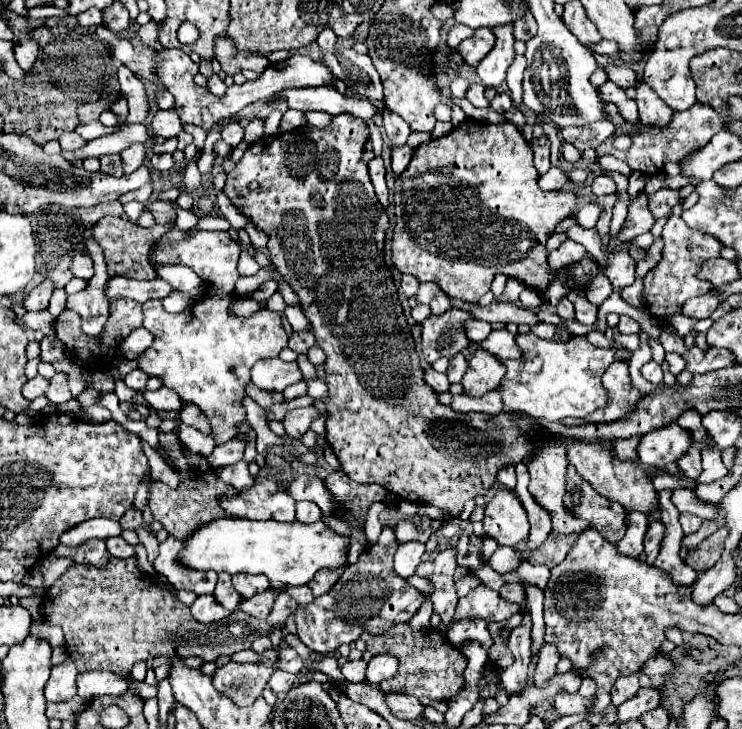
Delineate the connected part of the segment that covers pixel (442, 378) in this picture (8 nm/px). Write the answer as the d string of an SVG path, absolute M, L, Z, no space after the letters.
M433 368L425 370L425 382L435 390L435 392L447 392L449 390L449 380L445 374L435 372Z

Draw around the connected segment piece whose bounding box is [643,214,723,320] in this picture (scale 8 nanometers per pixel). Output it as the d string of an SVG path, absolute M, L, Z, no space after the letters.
M671 214L665 228L663 228L663 252L661 252L661 262L647 272L645 280L643 280L643 306L647 308L647 312L659 320L663 320L667 314L679 314L681 306L693 298L693 296L701 296L707 294L711 290L709 282L701 282L697 278L697 270L701 268L701 262L705 262L705 258L713 258L719 256L719 250L723 248L717 238L713 236L705 236L701 232L695 232L693 228L685 226L681 222L681 218L677 214Z

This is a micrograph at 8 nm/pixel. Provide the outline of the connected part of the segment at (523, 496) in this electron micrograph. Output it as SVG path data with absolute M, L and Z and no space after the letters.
M521 462L521 464L515 466L515 470L517 470L517 488L515 488L515 492L517 492L527 512L527 518L531 522L531 534L529 534L527 548L523 552L519 552L521 562L527 562L531 558L531 552L541 548L541 544L549 536L549 532L551 532L551 518L549 518L549 514L545 514L545 510L541 510L541 506L535 502L535 499L528 491L530 476L529 472L527 472L527 464Z

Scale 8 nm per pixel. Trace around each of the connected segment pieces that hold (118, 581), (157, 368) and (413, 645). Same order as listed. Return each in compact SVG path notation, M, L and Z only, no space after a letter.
M109 558L107 566L95 568L84 564L73 564L55 583L59 583L59 596L65 593L65 600L57 598L57 608L49 610L49 624L57 624L65 632L65 642L71 648L71 658L77 664L79 672L87 670L111 670L115 674L127 676L131 666L139 660L149 660L155 656L199 656L205 662L215 662L219 656L231 656L241 650L249 650L251 644L261 636L271 636L277 628L285 624L269 626L267 620L257 620L241 610L235 610L221 624L205 626L191 616L189 606L179 602L169 590L161 588L151 576L143 574L137 568L137 558Z
M173 228L167 232L153 248L149 262L151 264L185 264L191 266L197 276L201 276L209 284L209 294L205 300L197 302L197 310L185 310L181 314L169 314L163 310L161 300L149 300L143 304L145 320L143 326L155 336L153 346L137 358L139 368L145 370L149 376L159 376L163 378L165 386L175 390L185 402L193 402L201 408L203 414L207 414L211 426L213 426L213 436L217 444L227 442L229 438L243 438L237 432L237 424L245 420L245 408L241 400L245 398L245 386L249 382L249 372L251 366L261 360L261 358L271 358L279 356L279 352L287 346L287 334L281 324L281 316L277 312L257 312L251 318L237 318L227 312L227 306L235 298L235 282L239 280L237 272L237 260L239 260L239 240L233 240L229 232L203 232L203 230L191 230L183 232Z
M397 624L393 630L387 630L385 634L373 636L363 634L361 636L365 644L377 644L377 654L391 654L399 660L399 670L391 680L385 680L379 684L383 692L401 692L420 699L429 697L433 700L453 700L459 690L465 686L463 670L465 670L465 656L451 646L451 642L433 626L427 626L423 630L413 630L409 624Z

